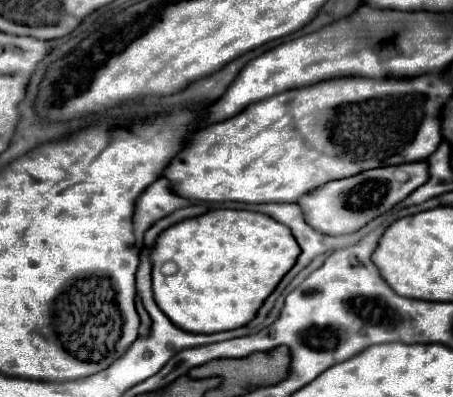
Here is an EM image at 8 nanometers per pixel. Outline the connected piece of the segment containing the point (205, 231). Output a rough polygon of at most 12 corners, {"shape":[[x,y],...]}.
{"shape":[[215,209],[151,247],[185,331],[247,325],[301,249],[265,213]]}

